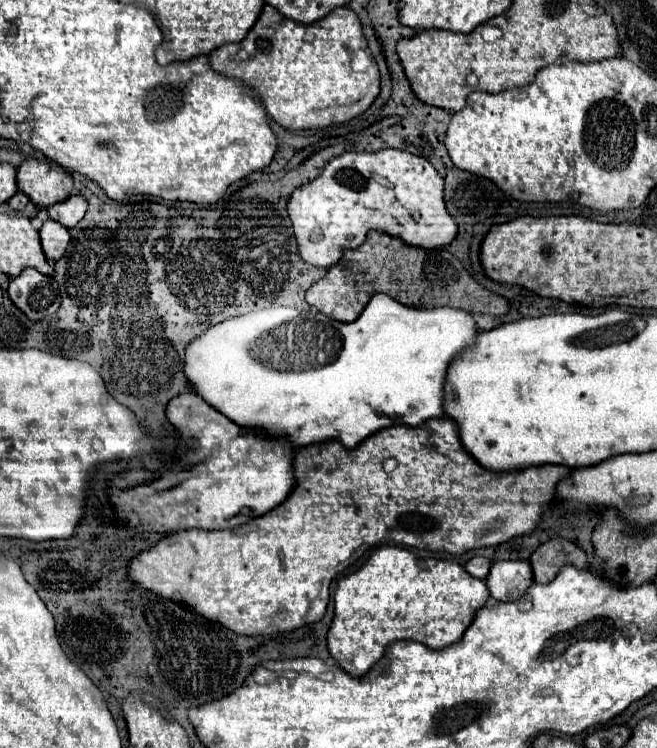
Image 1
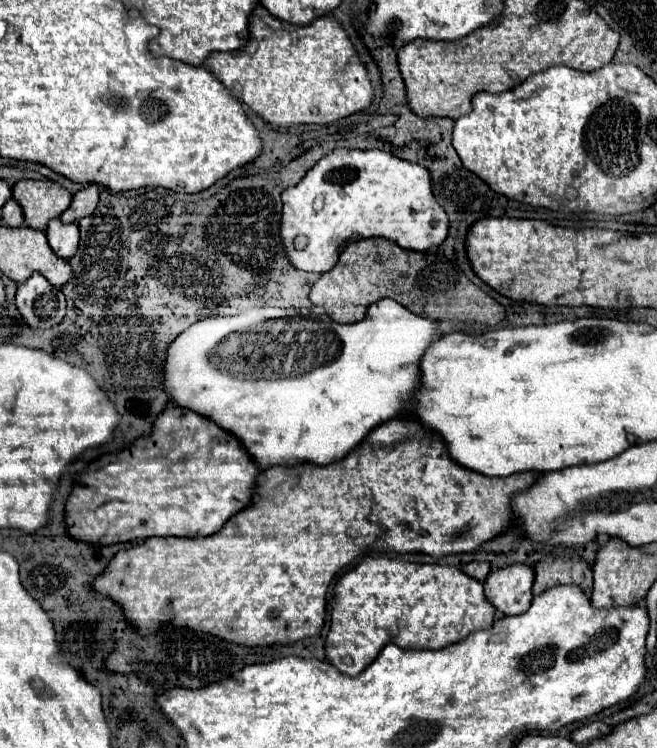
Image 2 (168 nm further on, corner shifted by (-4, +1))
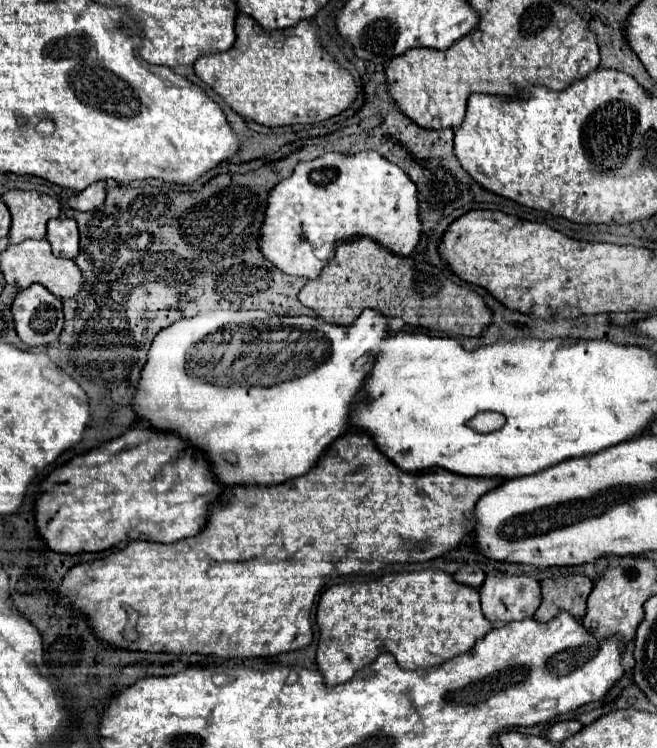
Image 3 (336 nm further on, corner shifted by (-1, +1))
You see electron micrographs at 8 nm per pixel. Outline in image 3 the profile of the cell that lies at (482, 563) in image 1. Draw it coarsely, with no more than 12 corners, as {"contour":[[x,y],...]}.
{"contour":[[474,566],[454,574],[458,582],[480,588],[486,576]]}

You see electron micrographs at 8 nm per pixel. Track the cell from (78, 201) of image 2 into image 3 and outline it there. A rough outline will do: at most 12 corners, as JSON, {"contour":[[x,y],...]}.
{"contour":[[106,182],[90,184],[74,194],[68,206],[78,212],[98,208],[104,198]]}

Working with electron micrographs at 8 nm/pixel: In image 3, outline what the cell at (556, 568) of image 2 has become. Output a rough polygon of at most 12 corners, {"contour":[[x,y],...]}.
{"contour":[[584,574],[542,580],[534,618],[558,610],[582,618],[592,586]]}

